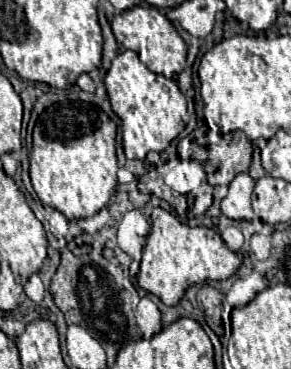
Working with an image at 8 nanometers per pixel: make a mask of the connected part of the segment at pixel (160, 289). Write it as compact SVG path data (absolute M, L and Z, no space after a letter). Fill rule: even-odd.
M155 208L151 214L151 232L143 248L141 270L137 274L137 284L155 294L163 304L175 306L187 286L203 284L207 280L227 280L241 266L241 258L227 248L223 238L205 226L187 226L181 224L171 212Z

